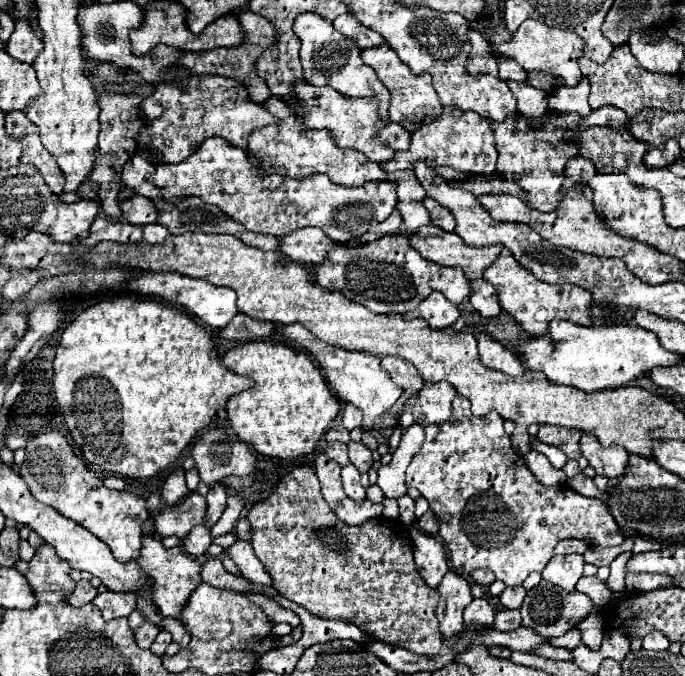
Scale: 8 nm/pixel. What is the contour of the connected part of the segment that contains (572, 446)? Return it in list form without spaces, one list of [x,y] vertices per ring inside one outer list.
[[[541,425],[537,433],[537,439],[541,443],[555,445],[569,457],[569,459],[579,459],[581,449],[579,441],[583,432],[579,429],[568,429],[559,427],[559,425]]]

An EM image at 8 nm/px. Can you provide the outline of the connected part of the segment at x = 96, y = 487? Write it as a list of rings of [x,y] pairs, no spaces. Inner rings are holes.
[[[53,429],[33,437],[25,447],[25,461],[19,465],[21,479],[29,485],[31,495],[89,529],[95,537],[109,545],[117,561],[131,561],[141,549],[141,523],[149,517],[145,501],[127,491],[113,491],[103,485],[103,479],[91,473],[61,431]]]

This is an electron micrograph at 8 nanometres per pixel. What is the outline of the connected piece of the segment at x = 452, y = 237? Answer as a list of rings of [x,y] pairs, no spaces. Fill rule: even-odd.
[[[433,223],[423,225],[419,233],[411,233],[409,241],[411,247],[421,253],[423,259],[445,267],[457,265],[463,269],[469,281],[481,279],[491,261],[495,261],[503,251],[503,245],[491,245],[483,249],[469,247],[457,233],[447,233],[435,227]]]

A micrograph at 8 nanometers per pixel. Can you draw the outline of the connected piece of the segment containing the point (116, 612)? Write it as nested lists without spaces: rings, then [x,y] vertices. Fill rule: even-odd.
[[[105,591],[93,599],[93,605],[101,609],[105,621],[117,619],[117,617],[127,617],[137,609],[137,595],[133,591],[129,591],[129,593]]]

